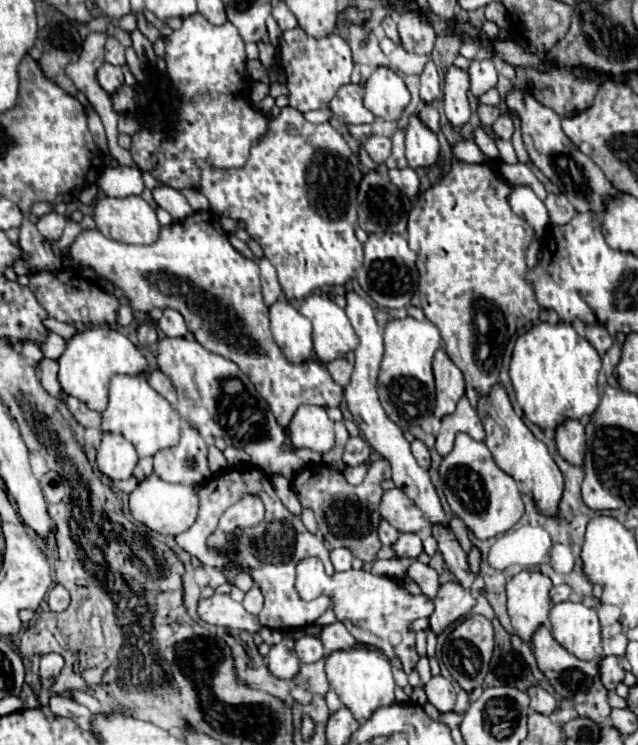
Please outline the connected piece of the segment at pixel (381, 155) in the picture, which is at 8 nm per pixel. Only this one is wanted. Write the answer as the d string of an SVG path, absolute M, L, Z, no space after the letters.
M370 135L366 141L364 141L364 149L368 151L368 155L372 157L374 163L382 165L388 157L390 157L390 151L392 151L392 143L388 137L378 137L378 135Z

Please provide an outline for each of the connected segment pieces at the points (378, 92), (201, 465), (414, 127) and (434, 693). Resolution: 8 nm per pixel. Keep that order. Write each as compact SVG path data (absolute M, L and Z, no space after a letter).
M388 67L376 69L364 87L364 107L378 119L398 121L410 103L410 91L406 89L402 77Z
M184 425L180 443L154 455L154 473L168 483L204 485L212 473L208 469L208 447L200 433L190 425Z
M414 115L406 127L406 159L414 171L418 167L432 167L440 157L438 137Z
M436 675L432 677L426 685L424 685L424 691L428 695L428 701L440 711L440 713L448 713L452 711L454 703L456 703L456 693L454 693L454 687L448 679L444 679L442 675Z

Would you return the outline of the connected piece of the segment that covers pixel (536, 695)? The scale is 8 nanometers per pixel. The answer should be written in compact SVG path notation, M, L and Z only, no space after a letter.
M540 685L528 689L528 697L530 697L530 709L532 711L538 711L542 715L550 715L556 709L556 705L558 705L558 701L554 699L554 695L550 695Z

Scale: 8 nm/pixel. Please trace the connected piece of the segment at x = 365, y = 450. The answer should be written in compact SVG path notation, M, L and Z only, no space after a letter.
M348 437L344 445L344 455L342 455L344 463L350 467L356 467L368 461L368 457L370 457L370 445L362 437Z

